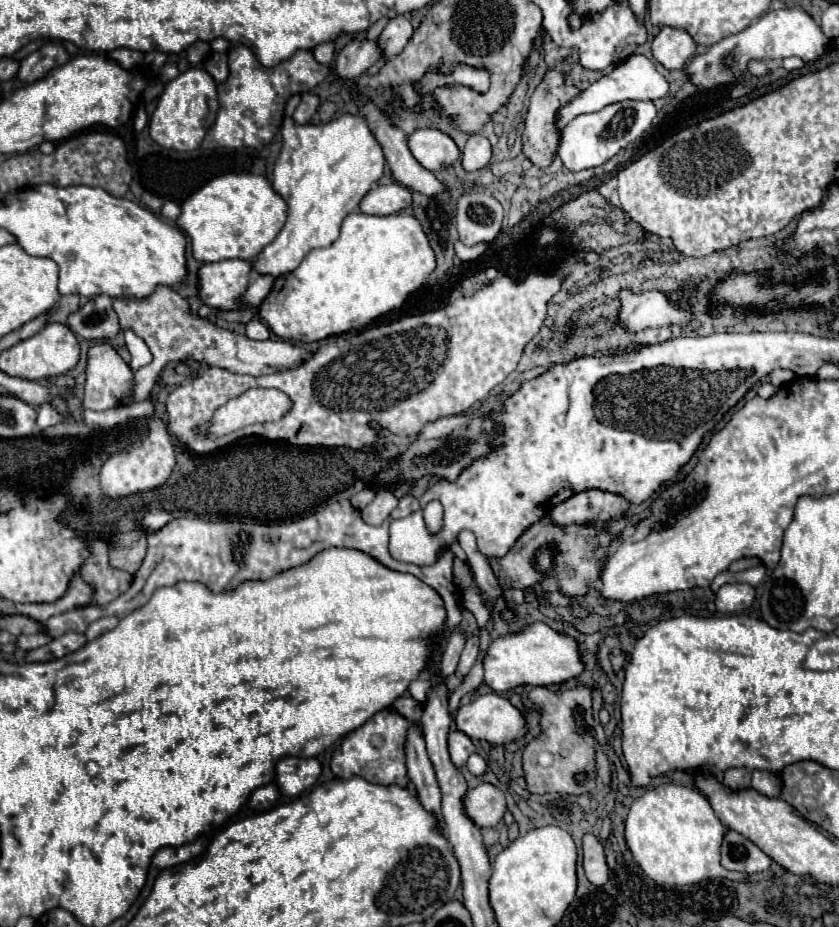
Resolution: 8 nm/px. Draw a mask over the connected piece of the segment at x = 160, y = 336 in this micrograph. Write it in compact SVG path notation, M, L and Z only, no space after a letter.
M157 287L153 297L135 301L135 299L115 299L113 309L119 315L121 329L131 329L139 335L153 353L153 361L147 367L141 367L133 375L133 391L131 397L123 397L125 405L139 403L149 397L161 369L169 361L187 361L193 359L197 363L209 367L221 367L231 373L245 373L245 375L267 375L277 373L287 367L299 365L309 353L301 347L295 347L285 341L253 341L245 335L237 335L227 329L219 329L203 317L191 313L189 303L169 287Z

